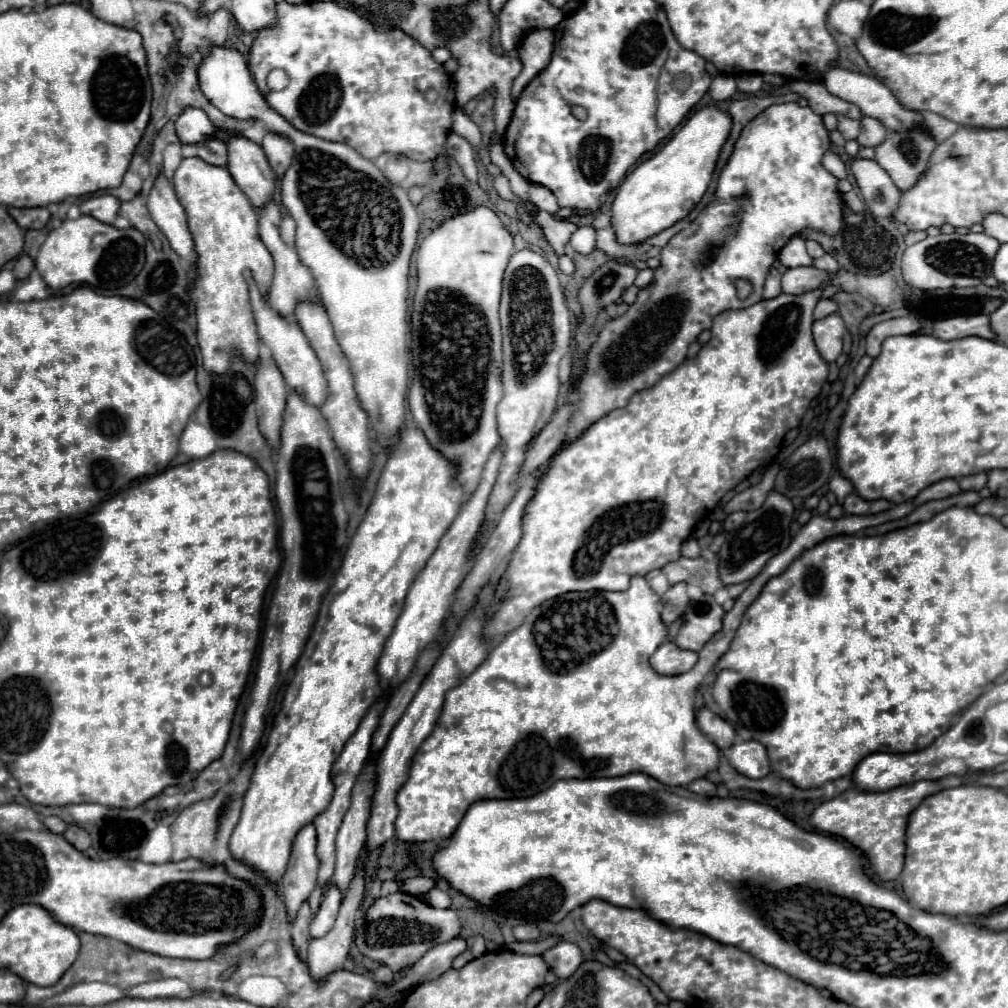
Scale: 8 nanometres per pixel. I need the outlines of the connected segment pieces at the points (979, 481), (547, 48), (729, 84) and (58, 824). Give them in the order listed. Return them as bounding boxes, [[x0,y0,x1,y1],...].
[[957,472,987,490],[513,30,553,98],[709,74,737,100],[43,816,67,834]]

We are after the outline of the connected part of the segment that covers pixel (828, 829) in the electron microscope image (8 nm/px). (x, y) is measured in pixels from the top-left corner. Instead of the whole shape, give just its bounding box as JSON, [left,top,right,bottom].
[809,780,939,880]

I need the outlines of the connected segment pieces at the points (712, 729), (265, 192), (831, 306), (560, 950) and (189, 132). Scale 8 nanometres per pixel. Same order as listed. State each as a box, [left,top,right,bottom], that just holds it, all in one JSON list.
[[697,708,735,750],[227,130,275,206],[813,298,839,320],[543,942,583,978],[175,108,215,144]]

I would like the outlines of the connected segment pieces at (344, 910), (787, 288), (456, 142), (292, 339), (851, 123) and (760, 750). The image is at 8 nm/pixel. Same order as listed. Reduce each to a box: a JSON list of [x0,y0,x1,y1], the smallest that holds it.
[[307,866,367,980],[781,268,827,294],[445,132,477,182],[245,270,327,406],[837,114,859,140],[725,740,771,778]]

